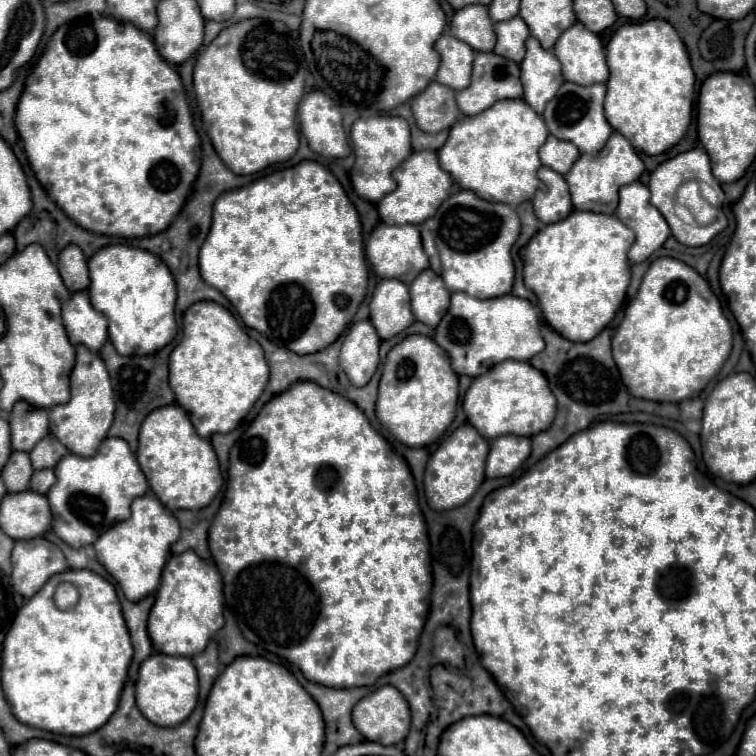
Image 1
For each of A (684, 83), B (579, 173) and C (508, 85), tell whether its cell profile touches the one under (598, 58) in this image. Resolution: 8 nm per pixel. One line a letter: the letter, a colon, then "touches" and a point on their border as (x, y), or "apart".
A: touches (606, 64)
B: apart
C: apart

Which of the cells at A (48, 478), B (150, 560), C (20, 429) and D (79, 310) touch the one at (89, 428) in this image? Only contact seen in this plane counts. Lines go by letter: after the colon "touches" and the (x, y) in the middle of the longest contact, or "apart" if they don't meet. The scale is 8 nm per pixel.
A: apart
B: apart
C: touches (48, 421)
D: touches (86, 347)

